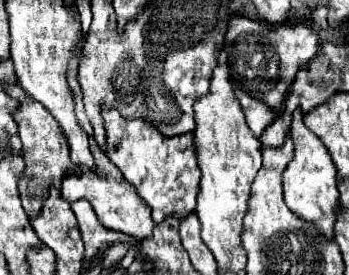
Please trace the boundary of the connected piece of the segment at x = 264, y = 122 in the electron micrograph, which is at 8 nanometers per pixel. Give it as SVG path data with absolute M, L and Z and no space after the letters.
M241 91L235 93L235 95L237 95L239 103L241 103L241 109L243 109L243 113L245 113L245 119L247 119L249 129L253 131L255 137L259 137L259 135L263 133L263 129L265 129L279 113L271 111L269 107L265 107L265 105L259 103L257 99L251 99L249 95L245 95L245 93L241 93Z

